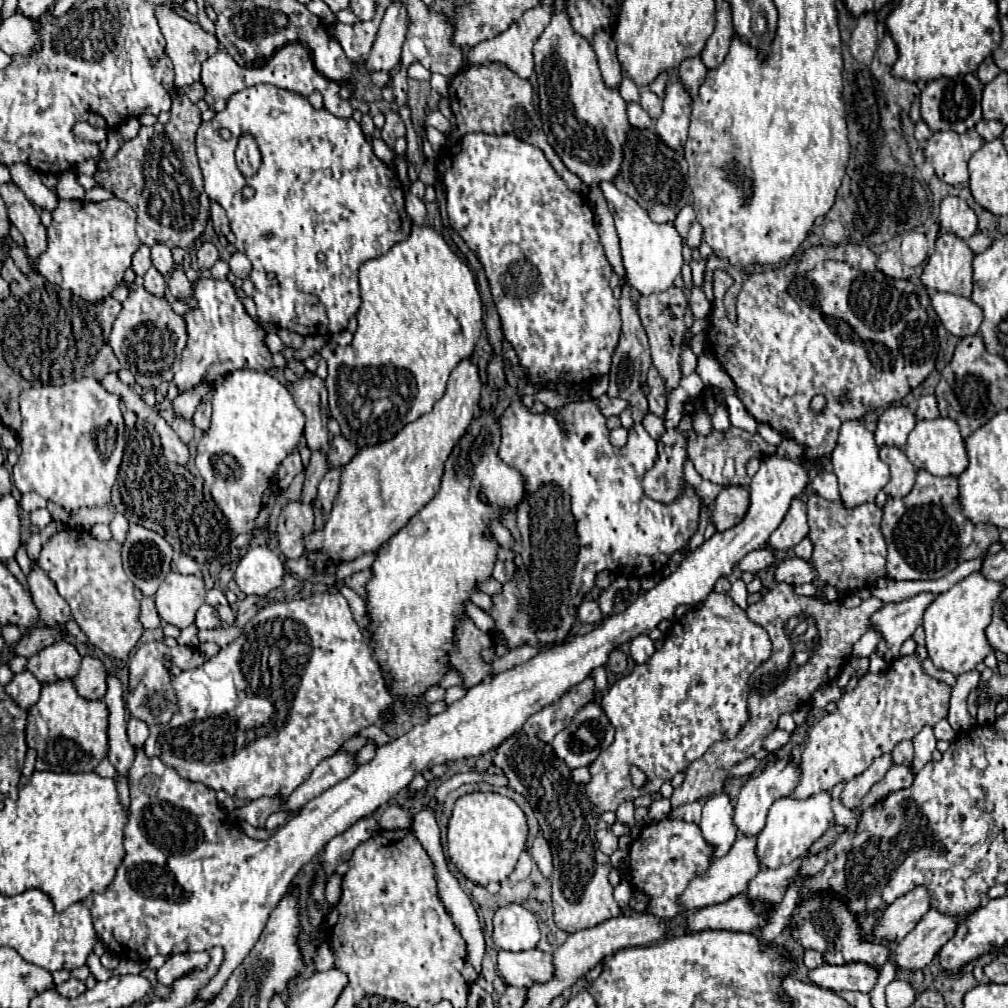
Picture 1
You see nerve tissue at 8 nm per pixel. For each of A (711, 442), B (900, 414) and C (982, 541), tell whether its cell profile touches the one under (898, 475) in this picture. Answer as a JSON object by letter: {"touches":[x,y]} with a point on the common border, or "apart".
{"A":"apart","B":{"touches":[891,445]},"C":{"touches":[906,493]}}

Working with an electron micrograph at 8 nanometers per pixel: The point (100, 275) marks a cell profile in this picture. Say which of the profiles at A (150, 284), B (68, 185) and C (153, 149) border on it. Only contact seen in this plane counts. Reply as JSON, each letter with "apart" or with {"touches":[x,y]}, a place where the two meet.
{"A":"apart","B":{"touches":[71,199]},"C":{"touches":[135,213]}}

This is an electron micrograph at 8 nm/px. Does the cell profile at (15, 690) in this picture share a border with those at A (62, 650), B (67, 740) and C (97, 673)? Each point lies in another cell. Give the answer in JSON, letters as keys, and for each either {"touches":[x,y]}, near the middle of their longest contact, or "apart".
{"A":{"touches":[34,676]},"B":{"touches":[37,700]},"C":"apart"}

